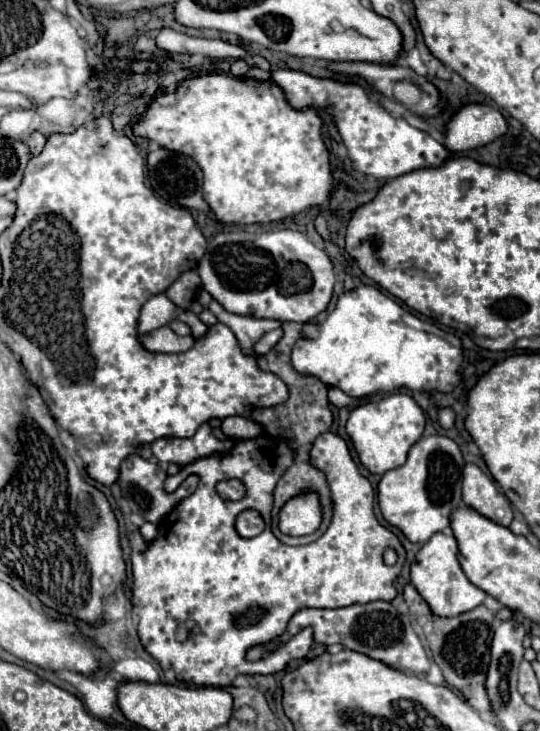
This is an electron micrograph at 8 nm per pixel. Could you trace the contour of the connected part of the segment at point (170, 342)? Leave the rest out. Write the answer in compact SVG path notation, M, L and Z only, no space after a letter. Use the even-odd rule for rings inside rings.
M162 326L154 332L140 336L140 342L150 352L186 352L194 346L194 338L182 338L170 330L170 326Z

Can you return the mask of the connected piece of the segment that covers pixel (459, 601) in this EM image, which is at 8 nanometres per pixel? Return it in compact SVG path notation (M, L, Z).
M438 532L418 550L418 554L410 566L410 580L436 616L456 616L456 614L468 612L468 610L480 606L486 598L486 594L478 586L474 586L466 578L464 570L460 568L458 546L456 546L456 538L452 534Z

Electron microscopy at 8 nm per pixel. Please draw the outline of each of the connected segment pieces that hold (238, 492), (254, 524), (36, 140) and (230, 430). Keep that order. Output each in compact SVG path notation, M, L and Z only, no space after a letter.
M226 480L226 482L218 482L218 494L224 500L240 500L244 496L244 488L236 480Z
M244 510L236 518L236 530L242 538L254 538L264 530L264 520L256 510Z
M34 132L32 136L30 136L30 140L26 142L28 144L28 148L30 148L30 152L32 152L32 156L38 156L42 150L44 150L44 144L46 144L46 138L40 134L40 132Z
M230 416L222 420L222 432L232 438L232 440L252 440L260 436L264 430L258 422L252 422L250 418L244 416Z

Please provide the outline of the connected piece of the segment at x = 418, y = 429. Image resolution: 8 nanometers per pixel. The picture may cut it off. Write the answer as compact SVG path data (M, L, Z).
M394 392L352 410L346 422L346 432L358 452L362 466L372 474L384 474L406 462L410 446L424 432L424 424L426 418L416 400L406 392Z

